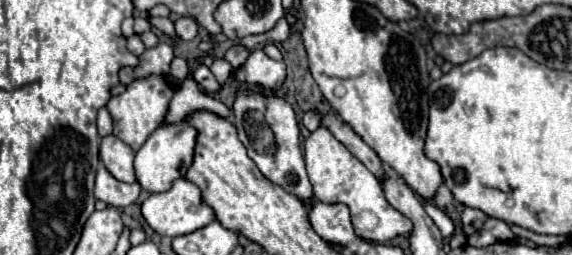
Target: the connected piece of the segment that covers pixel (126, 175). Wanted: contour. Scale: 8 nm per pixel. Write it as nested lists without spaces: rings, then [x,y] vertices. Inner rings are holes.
[[[105,136],[101,138],[101,146],[99,146],[99,158],[103,162],[103,166],[121,182],[135,182],[135,170],[133,170],[133,158],[135,152],[121,142],[117,136]]]

